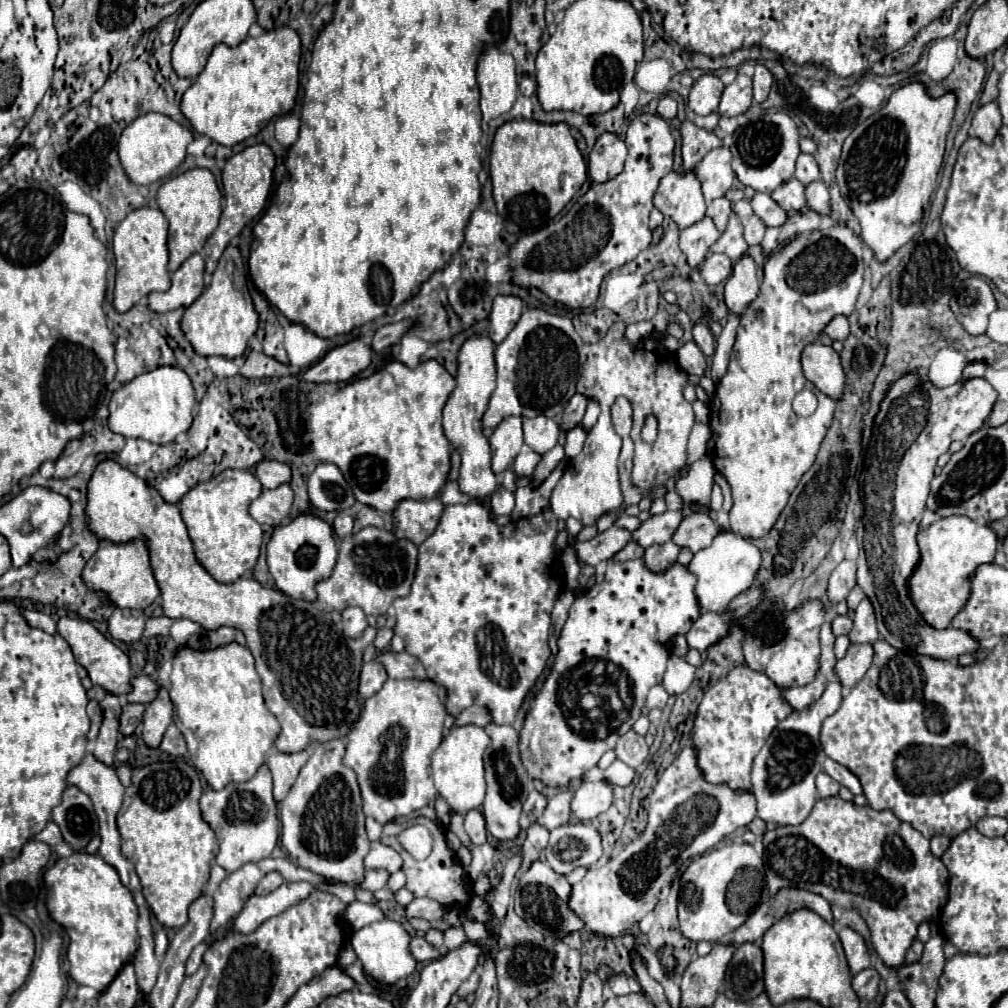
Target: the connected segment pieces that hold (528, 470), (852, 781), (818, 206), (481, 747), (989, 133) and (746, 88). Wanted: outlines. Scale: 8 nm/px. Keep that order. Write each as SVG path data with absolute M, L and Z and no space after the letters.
M527 451L527 453L519 453L515 457L515 463L513 463L513 471L517 477L531 477L531 473L535 471L535 465L539 465L541 461L541 455L533 453L533 451Z
M825 759L823 771L825 771L827 775L831 775L835 781L839 781L843 787L847 787L853 795L861 795L861 793L863 793L859 779L857 779L847 767L843 767L843 765L839 765L839 763L831 761L831 759Z
M813 181L811 185L805 187L805 199L807 199L807 207L827 215L829 213L829 191L825 187L823 181Z
M477 725L453 727L431 757L431 771L433 771L435 787L439 795L449 803L449 807L459 815L465 815L471 809L481 809L485 789L487 789L483 753L489 747L489 743L491 739L487 737L485 729Z
M995 101L977 109L971 129L983 143L989 145L995 139L999 127L1001 127L1001 113L999 113L999 107Z
M737 75L737 79L725 87L719 103L719 115L725 117L735 117L745 113L753 103L751 95L751 79L745 75Z

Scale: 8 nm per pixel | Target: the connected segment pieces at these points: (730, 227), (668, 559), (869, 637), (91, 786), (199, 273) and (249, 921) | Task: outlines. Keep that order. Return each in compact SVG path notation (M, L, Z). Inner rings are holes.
M731 213L729 223L727 223L727 229L721 233L721 237L717 239L717 243L711 245L709 251L711 253L723 253L731 261L737 261L739 257L745 255L747 247L749 245L743 239L743 223L741 223L741 219L735 213Z
M667 541L663 545L647 547L643 561L653 573L665 573L671 565L675 565L677 555L679 555L679 547L673 541Z
M863 599L855 609L853 629L849 633L851 643L875 643L879 639L879 631L875 625L875 615L869 599Z
M87 753L87 755L83 757L83 761L69 771L67 783L79 787L79 789L81 789L85 795L89 795L89 799L93 801L95 813L97 813L97 817L99 817L99 835L101 835L99 855L101 855L109 865L113 865L113 867L117 869L117 873L119 873L119 877L121 877L123 885L131 889L141 919L149 919L151 911L149 911L149 905L147 905L147 901L145 901L145 897L143 897L143 893L141 893L141 885L139 885L137 873L135 873L133 865L121 855L121 839L119 839L119 831L117 831L117 813L119 813L119 809L121 809L121 805L123 805L123 799L125 799L125 787L123 787L121 781L117 779L115 769L109 767L109 765L105 765L105 763L101 763L101 761L97 761L91 753Z
M201 253L191 255L171 277L171 287L165 293L149 295L149 309L155 313L167 313L179 307L189 307L203 291L205 261Z
M283 883L279 889L271 891L269 895L263 895L263 897L251 895L243 905L241 913L237 915L237 919L233 919L231 931L243 933L243 935L253 933L263 921L283 913L287 907L305 899L311 891L313 887L309 883Z

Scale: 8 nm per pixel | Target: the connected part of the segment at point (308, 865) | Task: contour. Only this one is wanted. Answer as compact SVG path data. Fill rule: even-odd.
M333 739L311 749L307 765L287 797L281 801L281 847L299 865L325 879L335 879L351 887L363 881L363 857L369 849L361 793L355 773L343 765L345 743Z

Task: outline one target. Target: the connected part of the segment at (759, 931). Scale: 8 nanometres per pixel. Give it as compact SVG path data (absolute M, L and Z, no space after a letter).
M781 889L775 897L761 903L751 917L735 931L731 943L747 943L747 941L759 941L763 933L773 925L773 921L779 921L783 915L797 911L797 909L811 909L817 915L821 915L827 923L833 923L833 911L831 905L809 891L803 889Z

